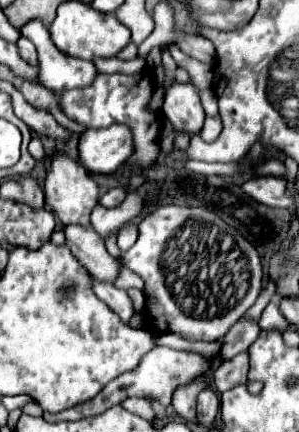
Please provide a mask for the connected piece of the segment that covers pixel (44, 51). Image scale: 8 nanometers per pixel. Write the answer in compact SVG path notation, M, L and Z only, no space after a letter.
M41 19L27 21L21 29L21 35L31 39L39 51L39 71L45 79L47 89L75 89L87 87L91 79L95 79L97 69L93 63L83 59L75 59L71 55L63 55L55 43L51 41L49 29L43 25Z

